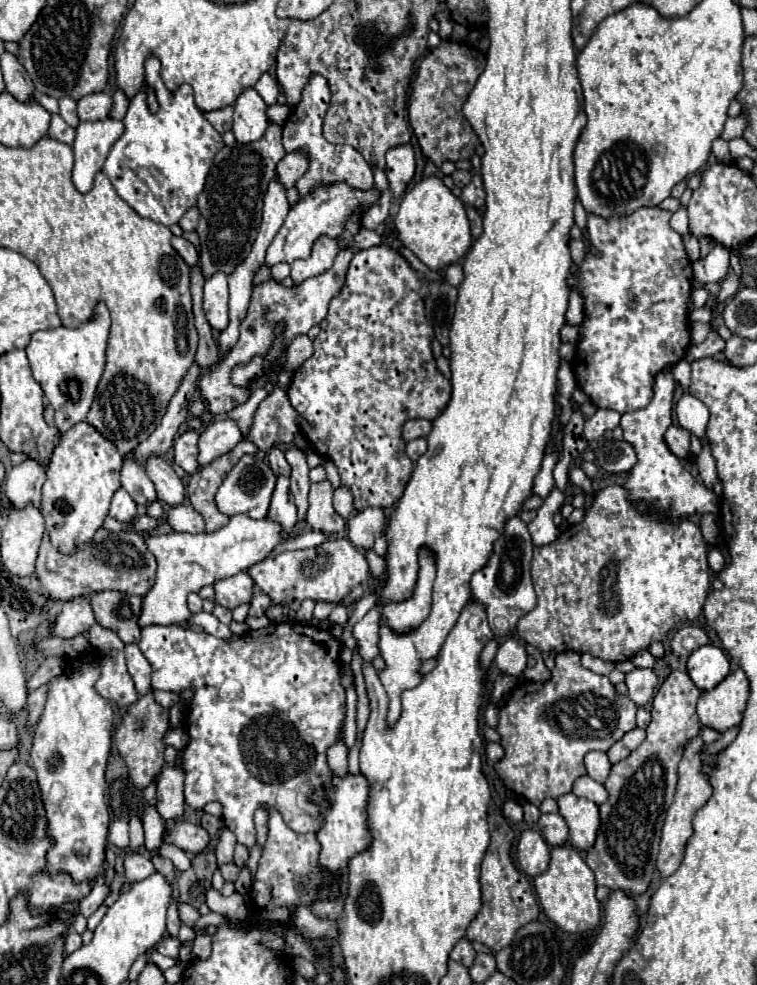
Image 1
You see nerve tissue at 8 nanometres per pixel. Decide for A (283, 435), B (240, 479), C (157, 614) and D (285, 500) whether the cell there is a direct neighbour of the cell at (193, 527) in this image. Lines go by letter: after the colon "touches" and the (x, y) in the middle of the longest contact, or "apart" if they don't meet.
A: apart
B: apart
C: touches (187, 532)
D: apart

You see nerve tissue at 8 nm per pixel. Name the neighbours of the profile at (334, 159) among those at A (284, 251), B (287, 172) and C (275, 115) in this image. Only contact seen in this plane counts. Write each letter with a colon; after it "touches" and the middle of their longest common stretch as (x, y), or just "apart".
A: touches (336, 183)
B: touches (307, 163)
C: touches (286, 117)

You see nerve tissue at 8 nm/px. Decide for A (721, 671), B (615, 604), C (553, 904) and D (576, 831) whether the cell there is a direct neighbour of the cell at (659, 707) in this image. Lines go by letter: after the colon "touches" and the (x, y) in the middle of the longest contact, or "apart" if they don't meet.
A: touches (691, 680)
B: apart
C: touches (590, 868)
D: touches (597, 830)

